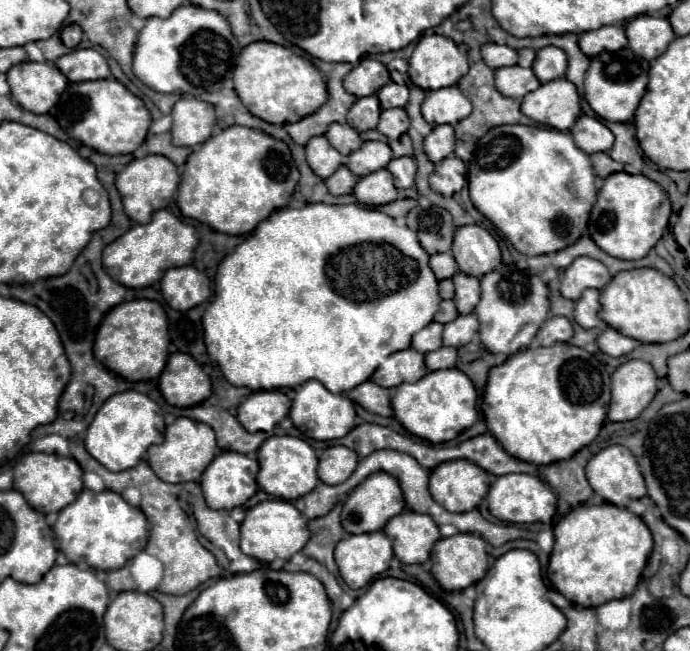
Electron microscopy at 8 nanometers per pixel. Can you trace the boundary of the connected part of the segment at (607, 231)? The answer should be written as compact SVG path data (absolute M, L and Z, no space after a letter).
M612 173L604 179L598 201L592 207L588 231L600 249L618 259L642 259L669 226L668 193L644 175Z

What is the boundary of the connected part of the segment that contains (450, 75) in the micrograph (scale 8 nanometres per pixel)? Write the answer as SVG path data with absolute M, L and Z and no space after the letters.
M436 33L420 37L408 69L414 85L424 91L444 89L456 85L464 73L468 73L466 53L462 53L452 39Z

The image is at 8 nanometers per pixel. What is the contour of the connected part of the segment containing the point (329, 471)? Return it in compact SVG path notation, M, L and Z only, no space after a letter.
M332 445L324 449L318 463L318 477L326 485L338 485L346 481L358 465L358 455L344 445Z

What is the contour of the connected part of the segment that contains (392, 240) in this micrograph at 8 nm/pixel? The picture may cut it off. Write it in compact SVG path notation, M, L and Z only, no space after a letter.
M308 203L300 209L278 209L268 219L264 219L256 231L240 243L232 255L224 257L218 265L214 279L214 301L208 305L202 327L204 327L204 343L208 355L214 363L218 363L224 377L236 387L248 387L252 391L260 389L280 389L280 387L296 387L304 381L316 379L332 393L344 393L354 389L356 385L368 381L380 361L384 357L408 349L412 335L424 325L428 325L440 305L438 295L438 279L434 277L428 265L428 253L418 243L416 233L412 233L406 225L398 225L390 215L378 209L364 209L358 205L326 205L326 203Z

